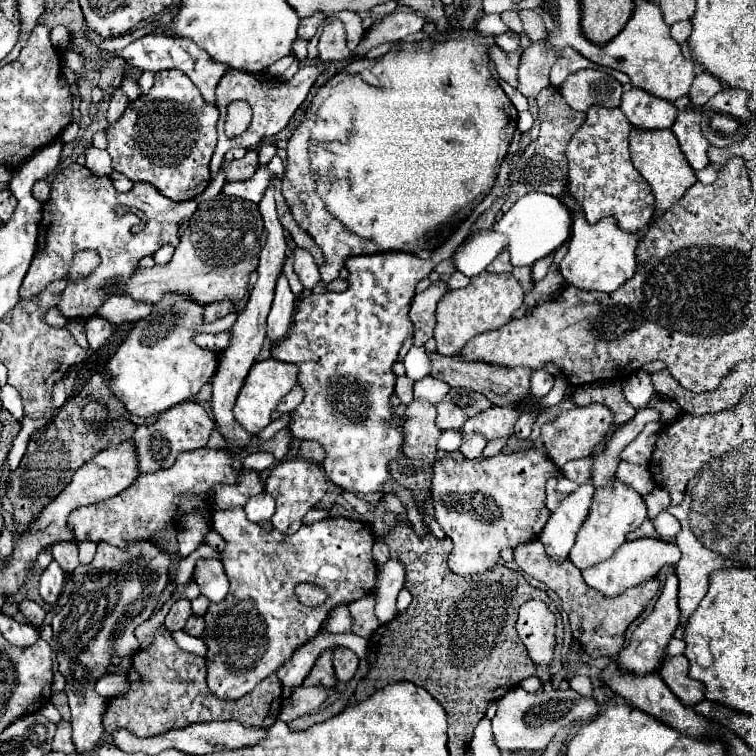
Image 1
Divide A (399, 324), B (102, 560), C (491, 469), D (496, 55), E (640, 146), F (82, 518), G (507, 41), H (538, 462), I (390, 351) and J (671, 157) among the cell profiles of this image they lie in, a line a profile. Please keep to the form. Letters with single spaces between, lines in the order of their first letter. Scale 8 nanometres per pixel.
A I
B
C H
D
E J
F
G

